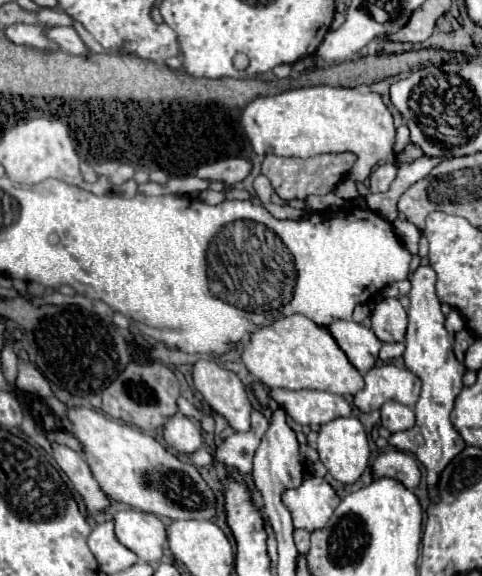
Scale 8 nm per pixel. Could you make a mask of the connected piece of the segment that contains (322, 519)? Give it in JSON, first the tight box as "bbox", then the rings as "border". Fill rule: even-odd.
{"bbox":[282,474,340,557],"border":[[[306,474],[302,486],[296,490],[286,490],[282,500],[292,514],[294,526],[300,528],[294,531],[294,541],[299,555],[304,554],[307,557],[310,532],[326,526],[340,498],[324,478],[314,478],[312,474]]]}

